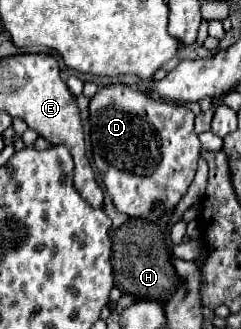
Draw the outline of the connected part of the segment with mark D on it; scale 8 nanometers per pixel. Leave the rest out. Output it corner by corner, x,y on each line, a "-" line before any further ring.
123,83
101,87
91,97
89,121
91,121
93,163
117,211
129,217
149,217
153,203
157,201
163,203
167,211
175,209
175,205
185,195
197,171
201,143
193,131
193,119
195,115
189,107
179,105
179,103
167,103
161,99
151,99
139,89
133,89

